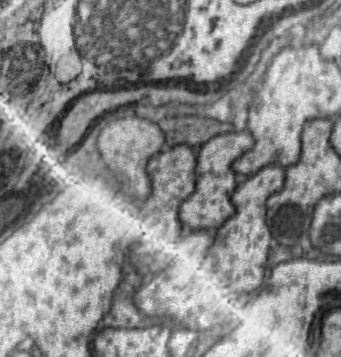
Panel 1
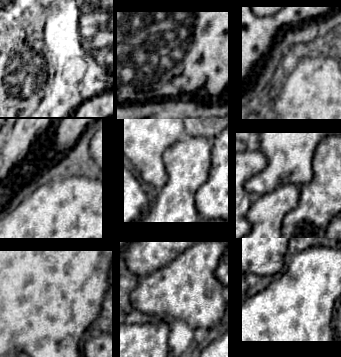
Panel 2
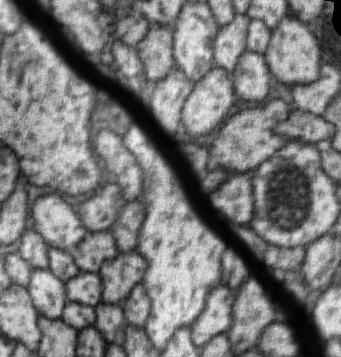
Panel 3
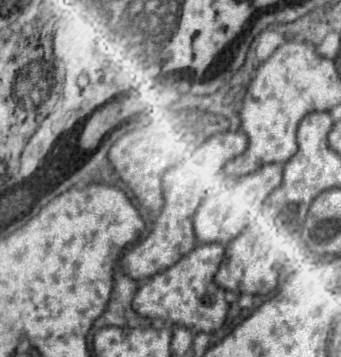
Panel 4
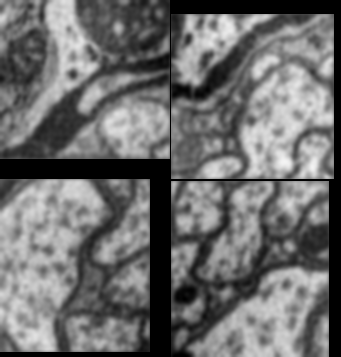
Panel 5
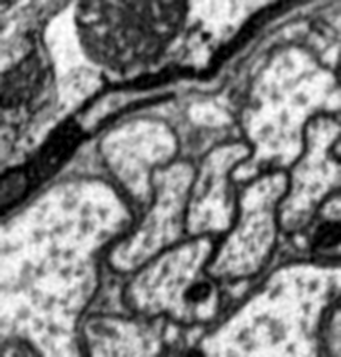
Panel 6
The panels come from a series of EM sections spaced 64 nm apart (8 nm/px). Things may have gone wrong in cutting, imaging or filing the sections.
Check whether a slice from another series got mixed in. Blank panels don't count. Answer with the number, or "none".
3

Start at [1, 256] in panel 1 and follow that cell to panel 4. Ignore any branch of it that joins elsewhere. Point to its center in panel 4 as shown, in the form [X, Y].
[47, 282]

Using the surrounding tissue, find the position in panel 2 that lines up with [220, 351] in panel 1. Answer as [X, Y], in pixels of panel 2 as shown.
[219, 349]

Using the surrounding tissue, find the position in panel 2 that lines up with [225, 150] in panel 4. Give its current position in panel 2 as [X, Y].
[242, 169]

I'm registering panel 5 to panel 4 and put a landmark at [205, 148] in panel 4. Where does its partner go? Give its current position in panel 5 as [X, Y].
[207, 167]

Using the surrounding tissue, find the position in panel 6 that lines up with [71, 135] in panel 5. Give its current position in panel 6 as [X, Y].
[72, 155]

